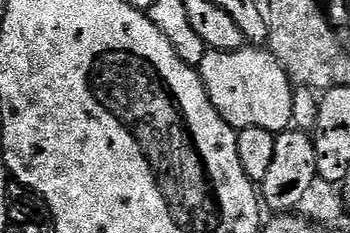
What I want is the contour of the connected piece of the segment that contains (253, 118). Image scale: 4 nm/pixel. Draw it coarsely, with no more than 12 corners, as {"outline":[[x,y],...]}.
{"outline":[[267,48],[205,52],[198,72],[233,129],[292,125],[294,82]]}

